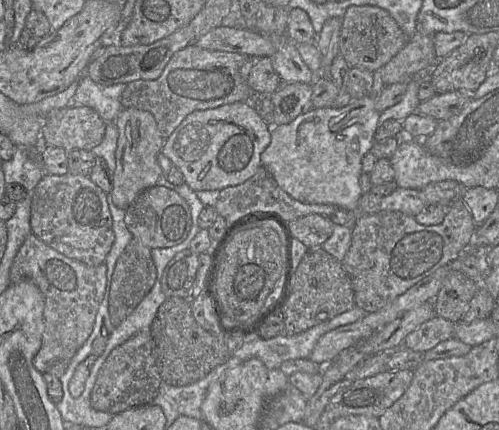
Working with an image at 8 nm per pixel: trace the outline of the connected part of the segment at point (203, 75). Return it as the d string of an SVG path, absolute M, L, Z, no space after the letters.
M190 44L171 57L157 79L141 79L128 83L121 95L122 108L150 112L161 136L166 140L194 111L213 109L235 102L250 102L256 93L241 74L248 58L247 55L237 52L208 50Z

